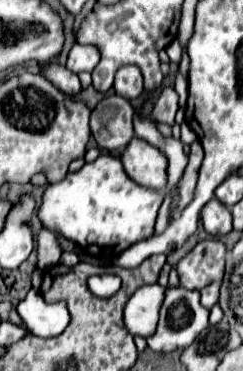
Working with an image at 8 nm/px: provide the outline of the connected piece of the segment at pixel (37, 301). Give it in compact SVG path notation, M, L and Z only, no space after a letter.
M31 289L27 297L17 305L17 313L23 319L27 331L35 337L55 337L67 327L67 305L47 303L37 289Z

